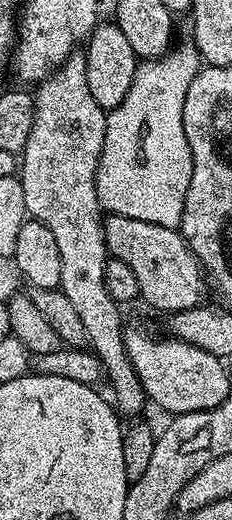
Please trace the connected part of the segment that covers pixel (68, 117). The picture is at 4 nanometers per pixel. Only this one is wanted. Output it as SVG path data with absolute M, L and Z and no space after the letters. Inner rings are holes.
M69 55L53 75L38 84L34 98L34 129L30 129L30 137L26 137L18 163L22 197L26 197L28 215L46 225L58 245L58 257L62 261L59 290L64 291L67 299L74 304L78 318L86 329L88 347L96 352L104 366L106 383L112 386L111 398L115 410L121 416L136 417L146 404L146 396L126 353L126 323L120 320L121 308L112 300L104 284L110 256L104 240L96 174L102 157L102 145L106 141L108 117L102 105L98 105L90 94L84 55Z

